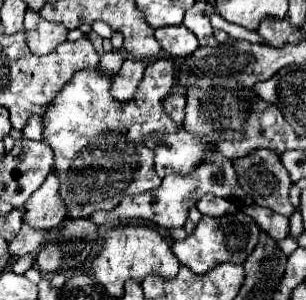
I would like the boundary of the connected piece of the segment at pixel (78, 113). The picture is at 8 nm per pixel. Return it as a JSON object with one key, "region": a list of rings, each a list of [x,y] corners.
{"region":[[[165,57],[165,59],[157,59],[155,63],[149,63],[129,103],[117,103],[115,99],[111,99],[111,83],[113,83],[113,77],[105,75],[101,71],[101,65],[89,67],[87,71],[79,71],[63,87],[63,91],[53,99],[53,103],[47,109],[47,115],[43,117],[43,123],[45,123],[43,141],[49,143],[55,153],[53,169],[59,173],[61,195],[65,199],[71,219],[87,219],[97,209],[117,207],[127,195],[141,195],[159,187],[161,177],[155,173],[155,167],[153,167],[155,149],[151,149],[145,141],[151,137],[151,133],[175,133],[181,129],[181,125],[175,123],[171,117],[167,117],[163,109],[163,99],[171,93],[175,85],[173,59]]]}

